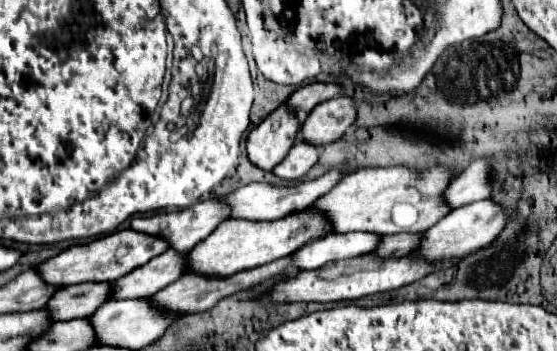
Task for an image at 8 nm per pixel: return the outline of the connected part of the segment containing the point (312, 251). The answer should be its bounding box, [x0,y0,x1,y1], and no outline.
[295,233,381,269]

